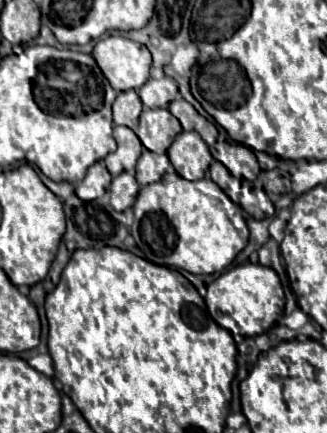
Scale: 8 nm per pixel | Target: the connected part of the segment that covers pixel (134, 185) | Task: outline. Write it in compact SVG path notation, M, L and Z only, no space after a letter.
M122 172L120 176L112 178L110 184L110 204L112 208L118 212L124 212L126 208L130 208L138 196L138 182L134 175L128 172Z

